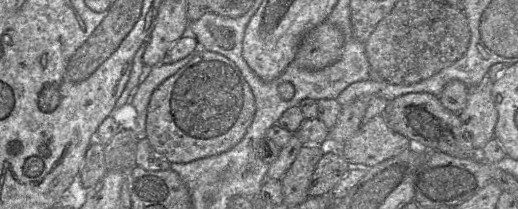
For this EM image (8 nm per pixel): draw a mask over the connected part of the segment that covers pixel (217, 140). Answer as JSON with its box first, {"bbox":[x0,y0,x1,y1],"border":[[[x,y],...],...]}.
{"bbox":[145,48,255,163],"border":[[[198,48],[185,66],[152,93],[145,138],[169,163],[189,163],[233,148],[251,125],[255,110],[253,92],[235,63],[219,53]]]}

